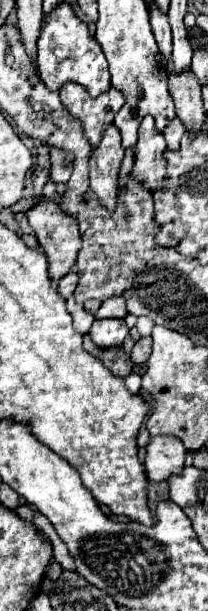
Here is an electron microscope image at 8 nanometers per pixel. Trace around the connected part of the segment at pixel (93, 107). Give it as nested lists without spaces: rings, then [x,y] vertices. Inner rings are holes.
[[[68,81],[60,89],[60,99],[68,107],[68,111],[78,117],[84,125],[84,135],[88,137],[90,145],[94,147],[100,141],[102,129],[112,123],[118,109],[124,105],[124,97],[118,89],[110,87],[108,91],[92,97],[86,87]]]

